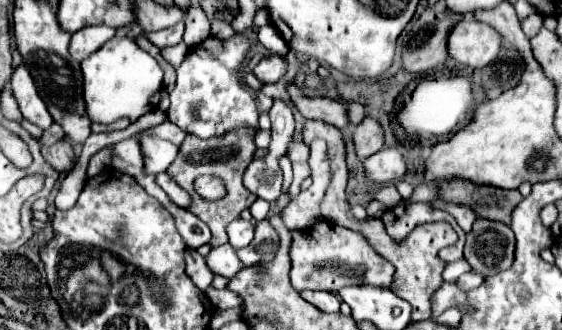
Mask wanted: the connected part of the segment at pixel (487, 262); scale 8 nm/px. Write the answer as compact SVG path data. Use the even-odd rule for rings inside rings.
M476 219L472 231L466 233L464 257L474 271L492 277L512 265L514 243L514 233L508 225Z

